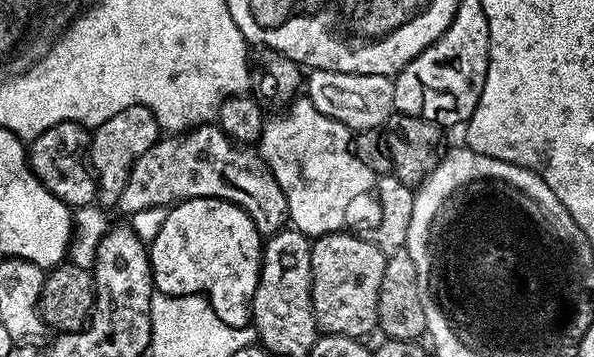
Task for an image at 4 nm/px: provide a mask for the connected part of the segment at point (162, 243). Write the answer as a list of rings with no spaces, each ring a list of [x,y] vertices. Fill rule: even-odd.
[[[184,199],[180,203],[173,204],[173,206],[166,211],[164,225],[160,225],[160,233],[156,233],[156,237],[148,244],[153,290],[159,295],[205,296],[207,302],[209,302],[212,309],[215,310],[216,315],[224,321],[224,324],[234,327],[245,327],[252,319],[252,304],[254,302],[258,278],[260,277],[260,269],[262,268],[263,246],[264,237],[256,229],[252,217],[248,217],[248,213],[244,213],[244,209],[240,209],[236,204],[229,203],[223,199]]]

